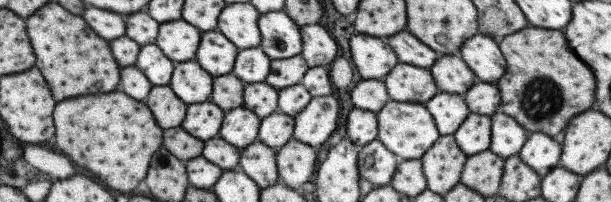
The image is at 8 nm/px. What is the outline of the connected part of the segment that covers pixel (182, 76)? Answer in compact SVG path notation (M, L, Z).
M185 61L173 64L169 83L174 95L186 105L190 105L208 101L212 80L213 78L198 65L198 62Z

